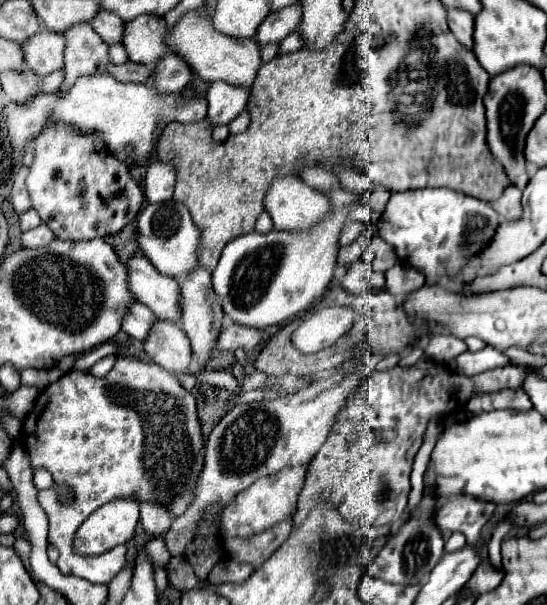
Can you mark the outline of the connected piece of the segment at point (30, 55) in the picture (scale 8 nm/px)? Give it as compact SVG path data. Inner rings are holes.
M39 30L21 44L23 60L37 76L47 76L53 70L63 68L65 38L51 30Z

